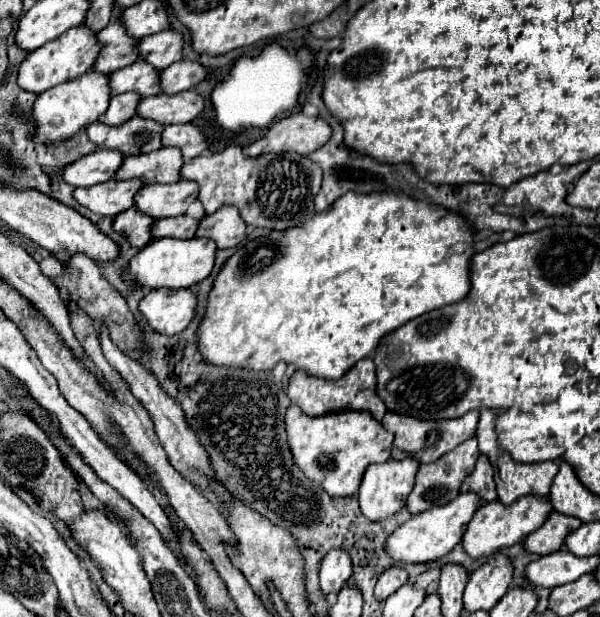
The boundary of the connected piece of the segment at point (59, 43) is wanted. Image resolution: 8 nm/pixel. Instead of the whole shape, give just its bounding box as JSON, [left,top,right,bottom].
[18,23,102,93]

